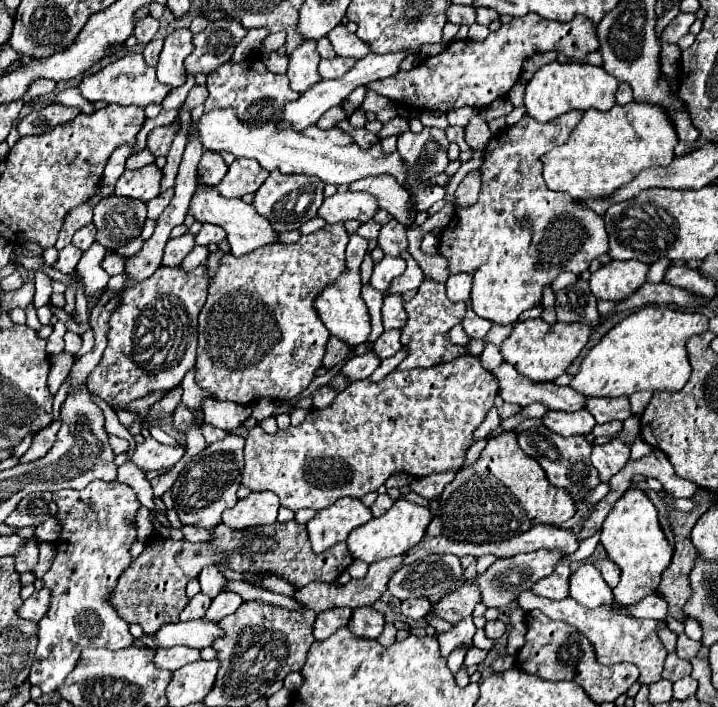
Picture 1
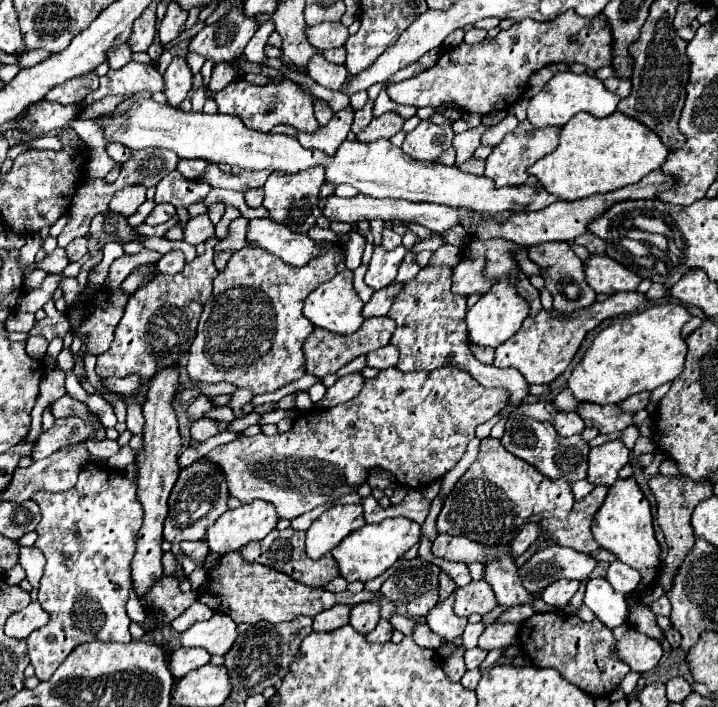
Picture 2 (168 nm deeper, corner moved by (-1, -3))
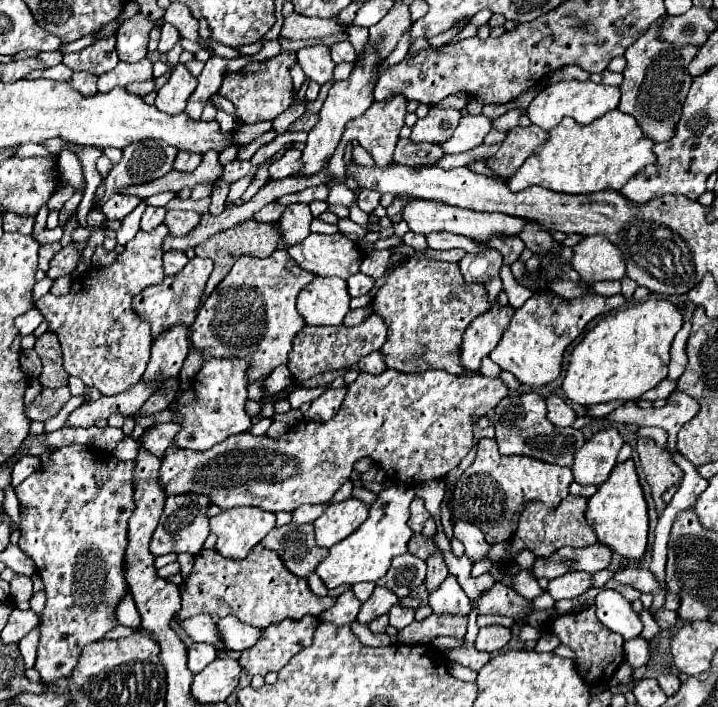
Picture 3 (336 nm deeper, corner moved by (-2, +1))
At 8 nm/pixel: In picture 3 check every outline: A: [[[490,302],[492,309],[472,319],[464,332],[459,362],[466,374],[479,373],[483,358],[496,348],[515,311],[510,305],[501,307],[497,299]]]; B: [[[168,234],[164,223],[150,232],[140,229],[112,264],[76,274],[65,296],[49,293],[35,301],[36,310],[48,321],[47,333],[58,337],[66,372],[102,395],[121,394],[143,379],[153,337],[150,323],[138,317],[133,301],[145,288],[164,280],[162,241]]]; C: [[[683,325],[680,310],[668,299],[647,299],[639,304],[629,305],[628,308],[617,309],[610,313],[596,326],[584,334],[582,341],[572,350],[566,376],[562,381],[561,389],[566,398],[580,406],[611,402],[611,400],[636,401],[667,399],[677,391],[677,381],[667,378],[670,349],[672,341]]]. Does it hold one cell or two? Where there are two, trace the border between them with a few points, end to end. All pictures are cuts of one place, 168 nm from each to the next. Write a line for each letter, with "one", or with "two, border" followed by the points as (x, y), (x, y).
A: one
B: one
C: two, border (666, 378), (661, 379), (646, 391), (641, 398)

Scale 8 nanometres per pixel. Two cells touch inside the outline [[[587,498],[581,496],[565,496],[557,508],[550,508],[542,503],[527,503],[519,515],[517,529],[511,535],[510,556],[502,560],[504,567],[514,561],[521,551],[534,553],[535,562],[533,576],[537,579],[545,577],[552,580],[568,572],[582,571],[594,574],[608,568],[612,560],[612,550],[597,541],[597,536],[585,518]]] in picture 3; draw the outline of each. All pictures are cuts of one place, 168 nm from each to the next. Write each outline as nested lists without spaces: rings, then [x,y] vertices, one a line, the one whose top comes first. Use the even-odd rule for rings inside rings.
[[[568,495],[565,496],[557,508],[550,508],[542,503],[527,503],[519,515],[517,529],[511,535],[510,539],[510,556],[502,560],[504,567],[514,561],[515,557],[521,551],[529,550],[534,553],[535,559],[548,559],[556,553],[557,549],[562,547],[582,548],[583,546],[591,546],[597,542],[597,536],[588,525],[585,518],[585,510],[587,508],[587,498],[581,496]]]
[[[595,542],[582,548],[562,547],[550,558],[535,559],[533,576],[552,580],[568,572],[582,571],[594,574],[608,568],[612,560],[612,550],[605,544]]]

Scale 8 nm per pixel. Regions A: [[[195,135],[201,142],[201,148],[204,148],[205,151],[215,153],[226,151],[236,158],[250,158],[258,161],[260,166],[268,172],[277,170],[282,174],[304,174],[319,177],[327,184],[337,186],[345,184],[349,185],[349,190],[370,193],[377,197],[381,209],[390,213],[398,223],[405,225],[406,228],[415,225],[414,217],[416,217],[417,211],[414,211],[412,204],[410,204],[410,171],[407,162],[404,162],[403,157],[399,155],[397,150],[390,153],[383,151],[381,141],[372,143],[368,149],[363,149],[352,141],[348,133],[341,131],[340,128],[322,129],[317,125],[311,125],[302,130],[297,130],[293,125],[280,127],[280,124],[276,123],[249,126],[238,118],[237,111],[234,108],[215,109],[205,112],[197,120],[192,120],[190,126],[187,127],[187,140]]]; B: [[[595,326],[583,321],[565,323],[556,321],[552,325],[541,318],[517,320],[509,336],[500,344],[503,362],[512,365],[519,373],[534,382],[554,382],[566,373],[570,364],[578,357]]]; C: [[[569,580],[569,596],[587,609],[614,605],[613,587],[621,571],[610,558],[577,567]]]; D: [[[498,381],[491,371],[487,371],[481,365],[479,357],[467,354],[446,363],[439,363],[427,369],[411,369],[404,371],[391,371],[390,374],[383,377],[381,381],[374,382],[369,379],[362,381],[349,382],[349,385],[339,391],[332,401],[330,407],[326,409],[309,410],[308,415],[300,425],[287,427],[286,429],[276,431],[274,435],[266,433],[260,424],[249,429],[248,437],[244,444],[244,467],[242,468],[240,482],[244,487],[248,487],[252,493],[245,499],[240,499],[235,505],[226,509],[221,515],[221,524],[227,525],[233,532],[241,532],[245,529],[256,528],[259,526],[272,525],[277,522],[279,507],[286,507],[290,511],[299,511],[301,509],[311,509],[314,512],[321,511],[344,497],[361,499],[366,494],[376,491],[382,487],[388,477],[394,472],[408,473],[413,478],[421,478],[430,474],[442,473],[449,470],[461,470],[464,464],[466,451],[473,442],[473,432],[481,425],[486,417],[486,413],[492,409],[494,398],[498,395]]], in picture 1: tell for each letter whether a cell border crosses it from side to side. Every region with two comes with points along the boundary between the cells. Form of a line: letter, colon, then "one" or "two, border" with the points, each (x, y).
A: two, border (349, 186), (355, 180), (368, 175), (389, 174), (408, 190)
B: one
C: two, border (593, 564), (603, 580), (612, 588)
D: two, border (252, 492), (269, 490), (276, 495), (281, 505)

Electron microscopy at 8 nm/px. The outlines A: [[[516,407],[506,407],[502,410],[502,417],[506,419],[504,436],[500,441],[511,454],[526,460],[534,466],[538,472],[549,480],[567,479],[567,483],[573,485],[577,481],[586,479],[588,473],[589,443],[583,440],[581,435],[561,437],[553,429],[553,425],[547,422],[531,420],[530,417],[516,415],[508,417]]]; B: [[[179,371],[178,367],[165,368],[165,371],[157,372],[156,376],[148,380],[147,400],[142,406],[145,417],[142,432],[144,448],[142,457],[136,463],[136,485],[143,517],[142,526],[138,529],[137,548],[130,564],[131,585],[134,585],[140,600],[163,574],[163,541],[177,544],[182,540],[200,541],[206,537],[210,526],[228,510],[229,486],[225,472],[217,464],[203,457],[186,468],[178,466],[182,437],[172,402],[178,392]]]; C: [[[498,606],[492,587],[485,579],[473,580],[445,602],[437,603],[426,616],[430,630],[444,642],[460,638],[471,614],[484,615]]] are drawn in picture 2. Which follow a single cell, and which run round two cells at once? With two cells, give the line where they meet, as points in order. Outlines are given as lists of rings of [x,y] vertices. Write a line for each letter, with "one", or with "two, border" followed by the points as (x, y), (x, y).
A: one
B: two, border (181, 469), (167, 499), (167, 513), (161, 529), (164, 539)
C: two, border (454, 595), (453, 611), (457, 615), (466, 618)

